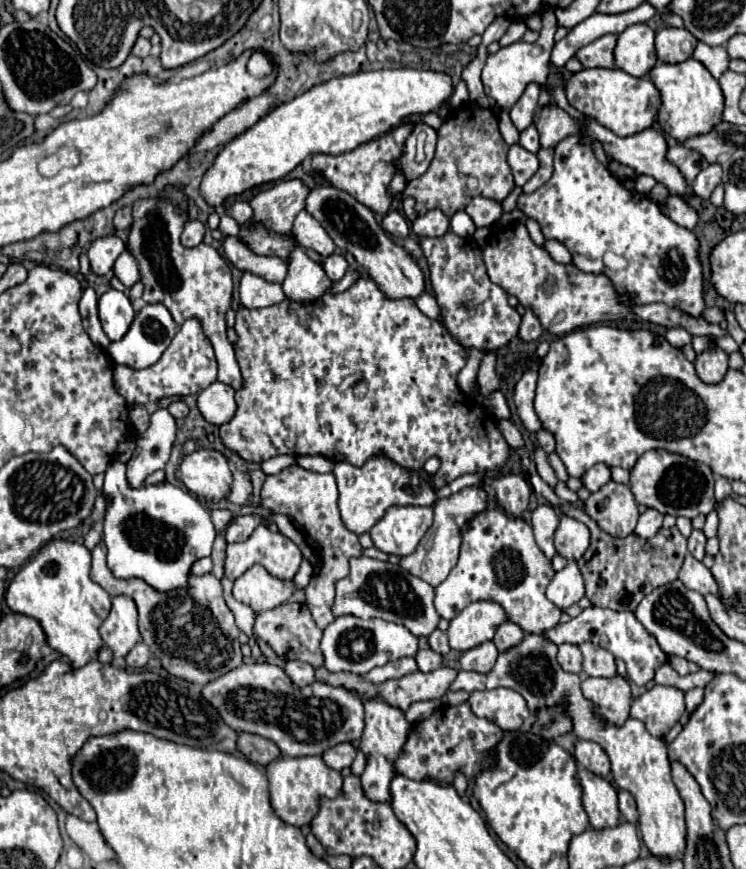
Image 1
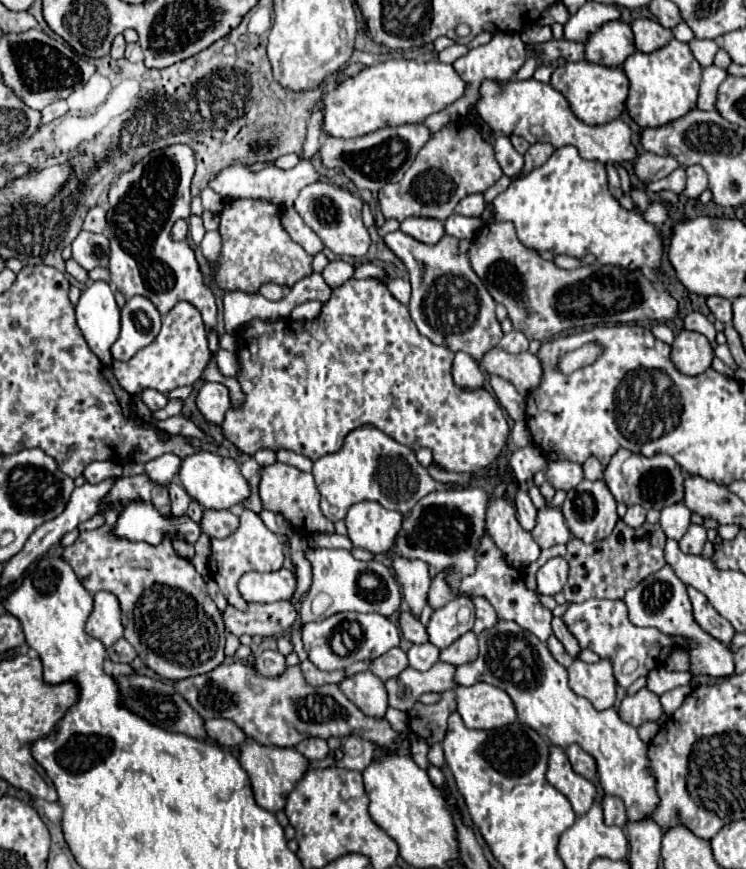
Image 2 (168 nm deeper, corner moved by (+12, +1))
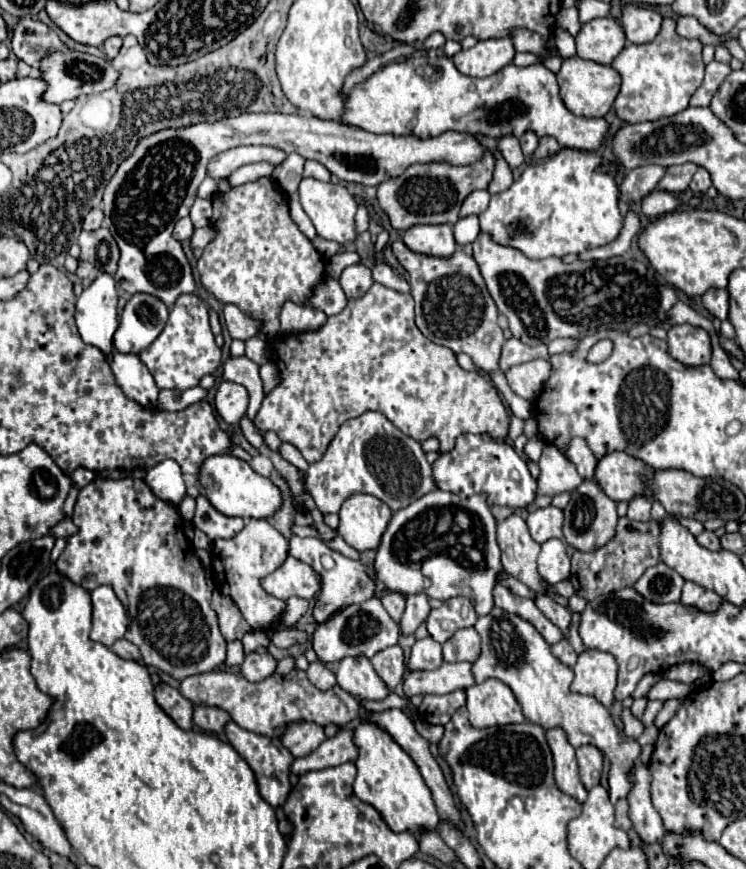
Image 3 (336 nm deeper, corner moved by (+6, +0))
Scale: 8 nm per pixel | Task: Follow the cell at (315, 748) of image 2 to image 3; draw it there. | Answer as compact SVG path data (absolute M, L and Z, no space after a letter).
M302 721L302 723L290 723L280 741L294 757L306 757L310 755L310 751L318 749L320 743L326 741L326 735L320 725Z

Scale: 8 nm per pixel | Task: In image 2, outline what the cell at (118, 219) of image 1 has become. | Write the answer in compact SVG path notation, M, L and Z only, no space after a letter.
M96 206L92 208L86 218L84 218L84 224L82 224L82 230L88 230L88 232L102 232L106 226L106 212L104 208Z

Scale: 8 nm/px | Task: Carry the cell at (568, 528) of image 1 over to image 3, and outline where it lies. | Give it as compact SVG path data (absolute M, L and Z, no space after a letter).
M544 507L528 513L526 517L530 535L536 543L544 543L552 537L562 539L562 509L558 507Z

